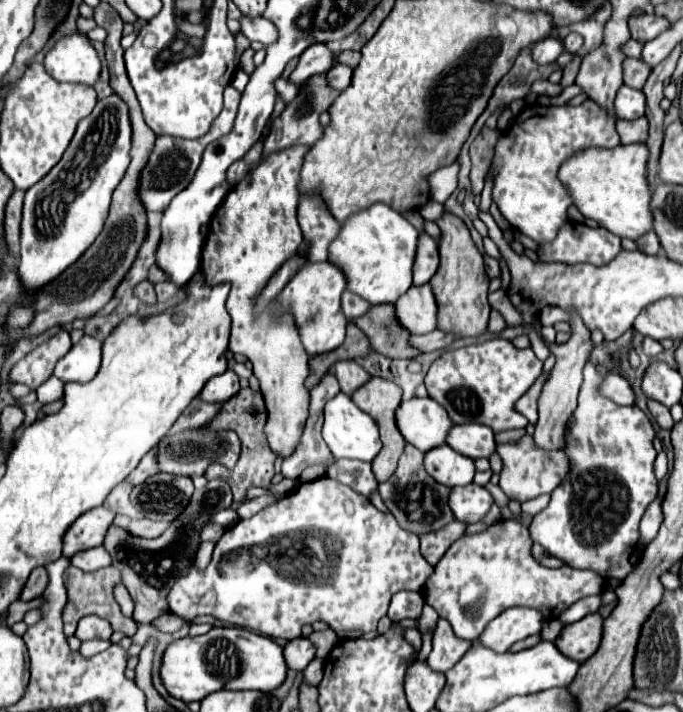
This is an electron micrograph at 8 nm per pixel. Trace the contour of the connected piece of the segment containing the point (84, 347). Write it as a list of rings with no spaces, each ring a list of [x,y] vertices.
[[[83,335],[77,345],[57,363],[55,373],[63,381],[89,381],[101,365],[101,341],[93,335]]]

